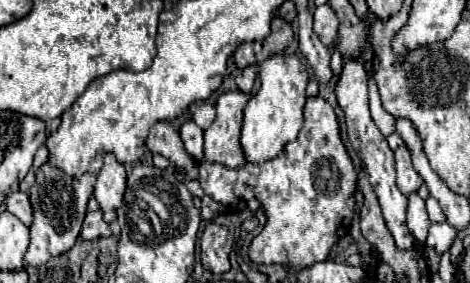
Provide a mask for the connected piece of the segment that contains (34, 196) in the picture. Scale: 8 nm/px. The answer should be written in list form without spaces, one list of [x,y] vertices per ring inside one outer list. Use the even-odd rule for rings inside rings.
[[[46,160],[36,170],[36,182],[28,190],[34,220],[30,224],[30,246],[24,254],[26,264],[42,266],[50,258],[60,256],[74,246],[86,216],[86,204],[94,192],[94,182],[96,176],[92,172],[84,172],[82,176],[70,176],[56,168],[50,160]]]

